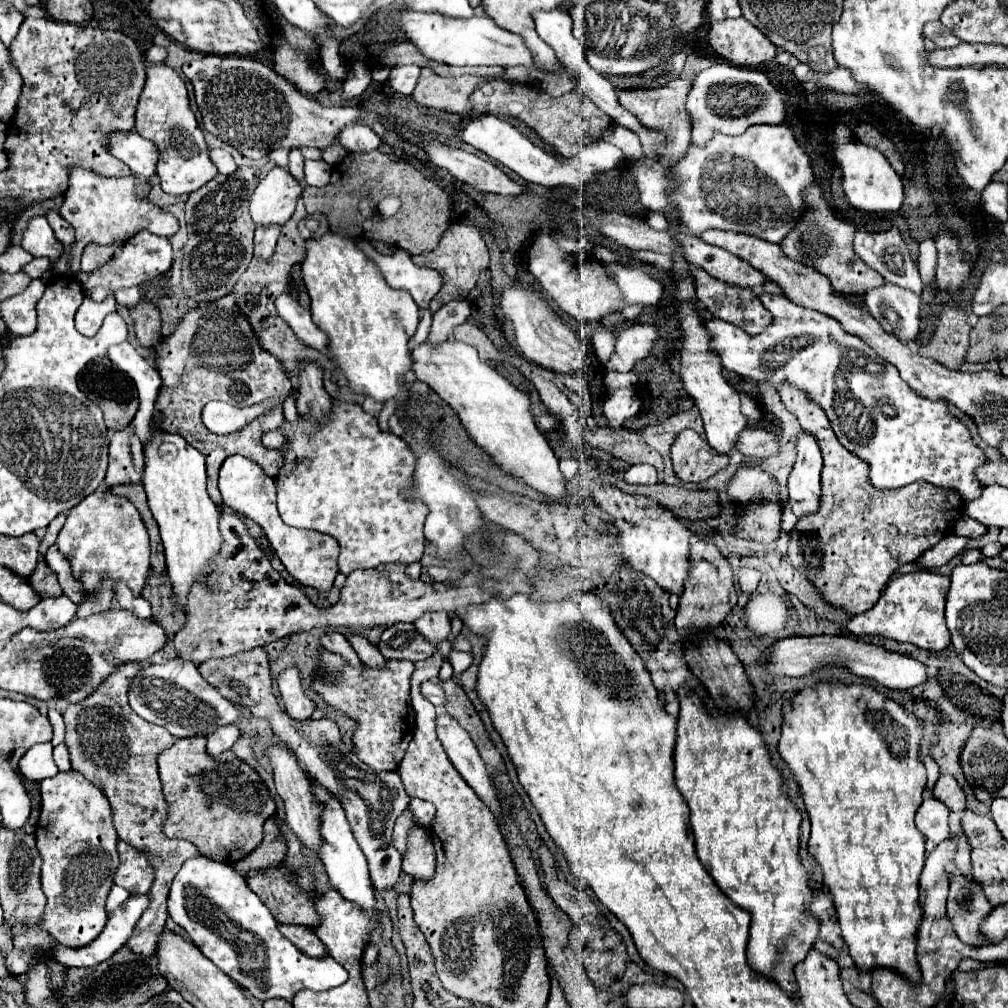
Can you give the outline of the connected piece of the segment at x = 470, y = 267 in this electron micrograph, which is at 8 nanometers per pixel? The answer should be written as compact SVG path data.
M456 222L446 230L446 234L442 236L440 244L434 250L430 250L426 254L420 254L420 256L412 256L412 260L418 266L428 266L428 268L438 270L442 280L444 280L442 290L430 302L430 312L434 312L434 310L442 308L442 304L446 304L450 300L466 300L468 298L468 292L476 286L478 274L488 268L488 248L486 248L486 244L484 244L484 240L482 240L476 226Z

